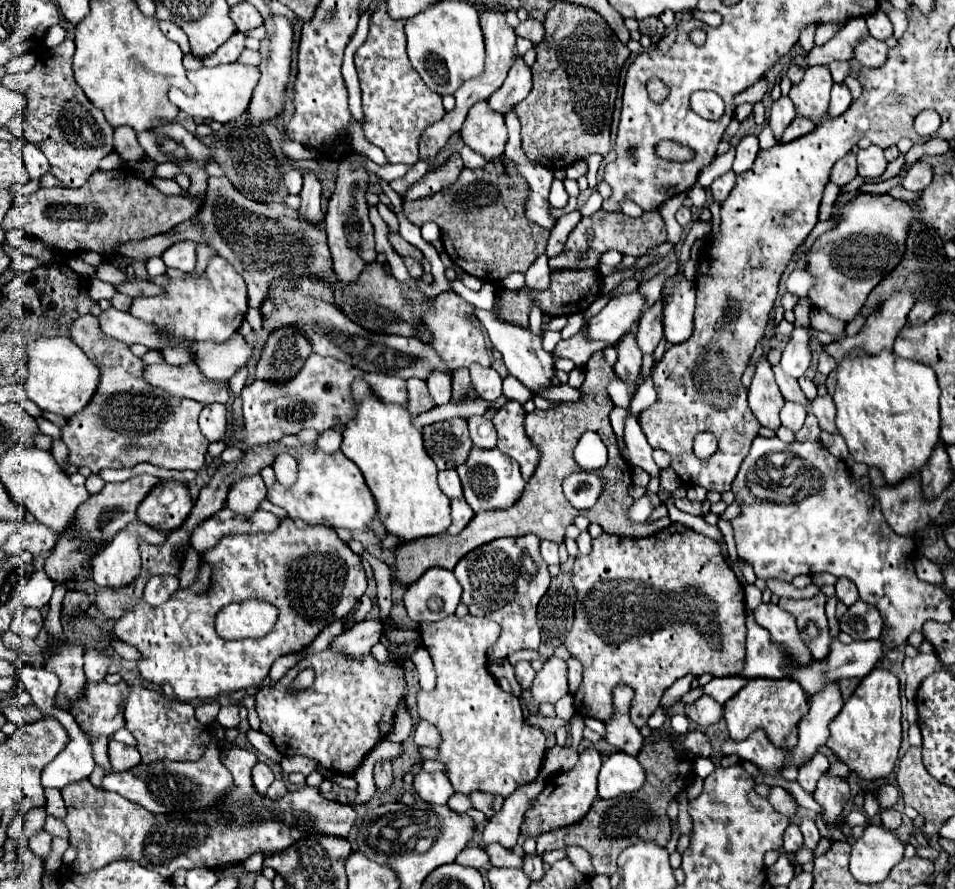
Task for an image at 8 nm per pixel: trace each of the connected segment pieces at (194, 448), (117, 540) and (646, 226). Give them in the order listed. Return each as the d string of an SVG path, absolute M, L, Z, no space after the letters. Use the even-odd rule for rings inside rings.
M85 314L71 326L73 342L101 368L101 382L93 396L93 400L87 404L83 412L73 416L69 424L61 430L61 440L69 448L69 464L87 466L93 474L97 474L103 468L133 468L139 462L149 462L153 466L163 468L175 468L175 470L201 470L205 464L205 452L207 452L207 438L201 434L197 418L201 412L201 404L189 398L171 396L169 392L163 392L149 382L145 382L145 362L129 350L127 344L105 336L99 328L99 320L93 314Z
M131 522L127 528L123 528L101 552L99 556L93 558L93 580L97 586L101 588L111 588L111 590L117 590L117 588L123 588L123 586L129 586L135 582L135 578L139 576L141 572L141 556L139 556L139 540L147 540L149 544L163 544L165 542L165 534L163 532L157 532L149 526L145 526L143 522Z
M599 210L595 216L579 220L579 224L573 228L573 232L565 244L565 250L559 256L549 260L549 268L551 268L551 272L563 270L563 268L567 268L567 270L593 268L593 266L597 266L597 262L605 250L617 250L621 254L643 256L647 250L657 248L665 240L667 240L667 230L665 230L665 222L663 222L659 210L643 212L643 216L639 216L639 218L629 218L625 214L607 214L607 212Z

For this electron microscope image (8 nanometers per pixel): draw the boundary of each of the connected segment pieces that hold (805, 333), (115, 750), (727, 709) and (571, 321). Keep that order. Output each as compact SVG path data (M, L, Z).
M795 326L795 330L791 332L791 338L783 350L781 356L781 368L793 376L793 378L801 378L805 374L805 370L811 364L811 328L803 328L803 326Z
M115 740L109 742L109 760L111 760L113 772L125 772L125 770L131 770L133 766L141 764L141 756L139 756L137 748L125 746Z
M751 678L745 688L741 688L739 694L735 694L731 700L723 706L723 716L727 722L727 730L731 740L741 742L755 730L765 730L767 738L773 742L773 746L781 750L791 750L797 744L797 724L809 710L809 698L803 692L803 688L789 678L771 680L771 678Z
M577 312L577 314L569 314L567 316L567 326L561 330L561 336L563 338L571 338L571 334L577 334L581 328L583 328L583 312Z

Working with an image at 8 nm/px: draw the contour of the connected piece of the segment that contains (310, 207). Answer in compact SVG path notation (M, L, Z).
M303 172L303 190L299 196L301 196L299 214L309 224L319 226L323 222L323 214L321 214L321 182L317 174Z

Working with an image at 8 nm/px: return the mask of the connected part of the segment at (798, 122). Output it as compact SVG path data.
M797 116L797 118L787 126L787 132L783 132L783 140L781 140L781 142L785 142L785 144L787 144L787 142L793 142L793 140L809 134L813 128L815 128L815 122L807 120L807 118L803 118L803 116Z

